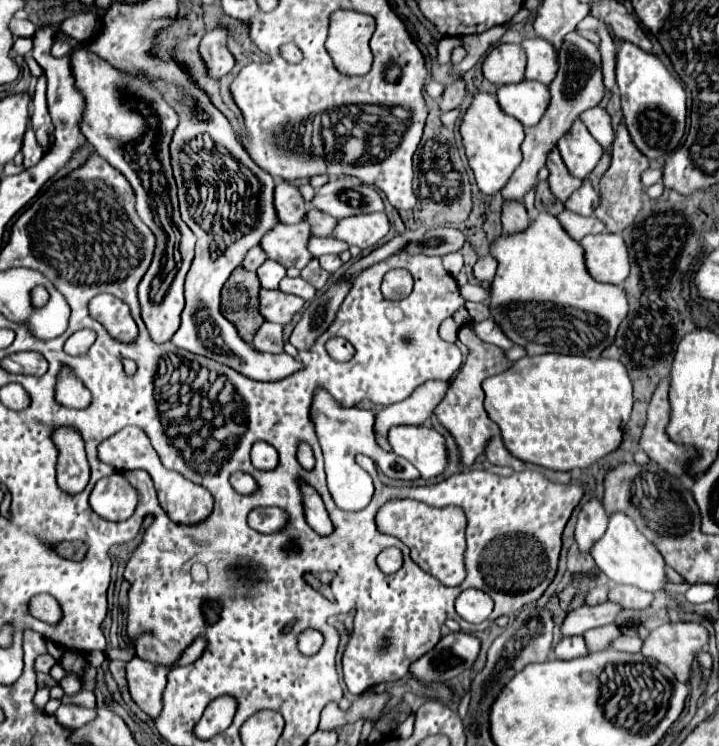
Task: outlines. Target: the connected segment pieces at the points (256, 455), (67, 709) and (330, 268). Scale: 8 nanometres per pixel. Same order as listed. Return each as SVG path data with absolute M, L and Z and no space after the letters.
M256 441L252 445L252 465L256 469L274 469L278 465L278 453L266 441Z
M60 705L56 711L56 721L60 721L60 725L64 725L64 729L80 729L86 723L92 723L96 719L96 711L84 709L84 707L76 707L76 705Z
M324 255L324 257L320 257L318 261L320 261L320 265L322 265L328 273L336 273L336 271L342 267L342 261L340 261L338 255Z

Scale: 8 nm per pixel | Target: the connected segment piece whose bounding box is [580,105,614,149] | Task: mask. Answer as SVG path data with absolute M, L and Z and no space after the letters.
M592 107L588 111L584 111L580 115L580 119L584 121L584 125L588 127L588 131L594 135L594 139L604 147L608 149L614 141L614 129L612 129L612 121L610 121L610 115L604 107Z

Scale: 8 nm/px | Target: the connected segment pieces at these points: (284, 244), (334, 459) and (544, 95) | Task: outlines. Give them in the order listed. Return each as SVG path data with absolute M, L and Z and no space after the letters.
M308 221L296 223L296 225L276 225L272 231L268 231L260 245L268 253L268 259L280 261L280 265L288 267L298 267L304 269L312 255L308 253L308 241L312 237Z
M320 389L320 393L316 393L314 403L312 403L312 419L314 419L316 435L318 435L322 451L324 451L328 487L330 487L330 493L332 493L332 497L340 509L360 511L370 503L370 497L372 497L372 479L354 461L354 457L358 453L368 455L380 467L380 471L390 479L414 481L420 477L418 469L410 461L404 461L404 457L390 453L390 451L384 451L378 445L376 435L374 435L374 415L370 411L358 409L358 407L344 409L324 389Z
M524 79L524 81L516 83L516 85L500 85L498 87L498 105L502 107L504 113L516 117L524 127L532 127L532 125L540 123L544 111L550 105L550 89L544 83L528 81L528 79Z

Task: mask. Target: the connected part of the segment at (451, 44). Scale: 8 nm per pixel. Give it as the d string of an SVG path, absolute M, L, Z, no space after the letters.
M442 37L438 43L438 63L450 63L454 47L462 45L462 37Z

